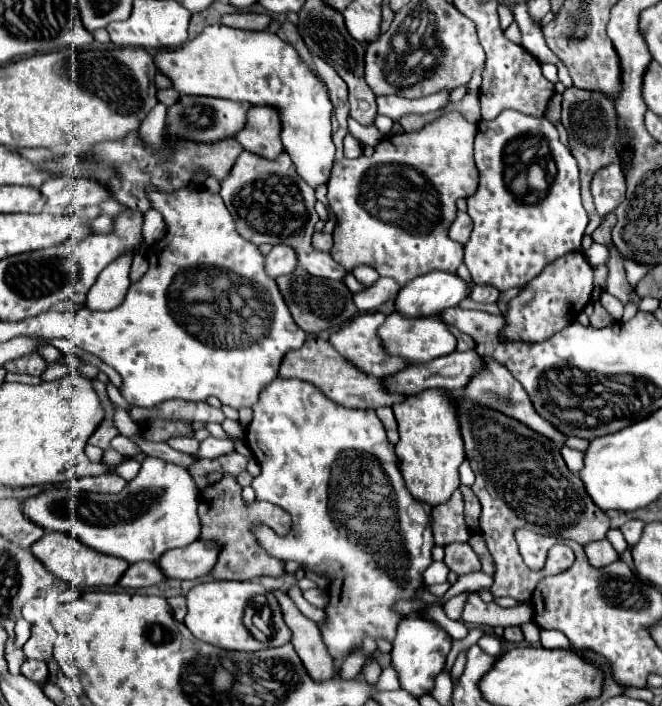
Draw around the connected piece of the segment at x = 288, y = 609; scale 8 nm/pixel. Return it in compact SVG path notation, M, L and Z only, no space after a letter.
M275 591L275 597L281 605L287 627L293 631L291 645L295 647L299 659L303 661L307 675L311 675L311 679L315 681L331 681L337 673L337 667L335 667L335 659L331 659L319 635L319 627L311 619L303 617L301 611L297 611L295 603L289 599L287 593Z

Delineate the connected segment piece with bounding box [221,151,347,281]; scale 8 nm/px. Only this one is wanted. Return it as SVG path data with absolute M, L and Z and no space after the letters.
M243 151L231 169L231 175L227 175L227 179L221 183L221 197L231 215L235 215L235 225L243 239L255 245L289 245L297 251L299 265L305 267L311 275L331 281L345 279L347 271L335 263L329 253L317 251L311 245L313 227L319 221L315 211L315 191L303 183L285 151L279 155L279 159L263 159L261 155Z

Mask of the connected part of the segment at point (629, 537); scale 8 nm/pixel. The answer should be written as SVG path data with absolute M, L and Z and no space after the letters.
M633 519L633 521L627 521L623 527L621 527L621 533L625 535L625 541L633 547L635 543L639 543L639 539L641 539L641 533L643 533L643 521L637 521L637 519Z

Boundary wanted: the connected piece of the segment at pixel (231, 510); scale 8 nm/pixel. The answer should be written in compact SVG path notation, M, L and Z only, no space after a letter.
M225 475L223 481L209 485L199 493L199 519L201 519L201 539L215 539L223 543L219 561L211 571L215 579L245 581L261 575L269 575L269 577L285 575L285 563L267 555L267 551L259 545L251 529L255 523L263 523L271 527L277 535L287 535L287 531L291 529L291 515L287 515L281 507L275 507L273 503L267 501L255 499L251 507L245 505L241 497L241 487L233 475Z

